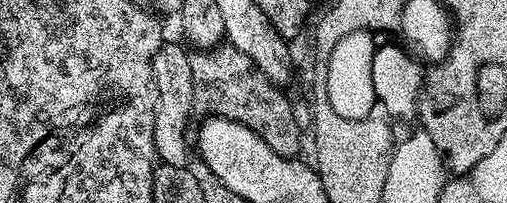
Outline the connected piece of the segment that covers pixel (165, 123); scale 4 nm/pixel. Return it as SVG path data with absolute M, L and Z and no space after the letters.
M172 40L165 41L152 61L156 77L154 144L156 157L166 165L188 166L188 121L194 111L194 76L190 76L189 51Z

